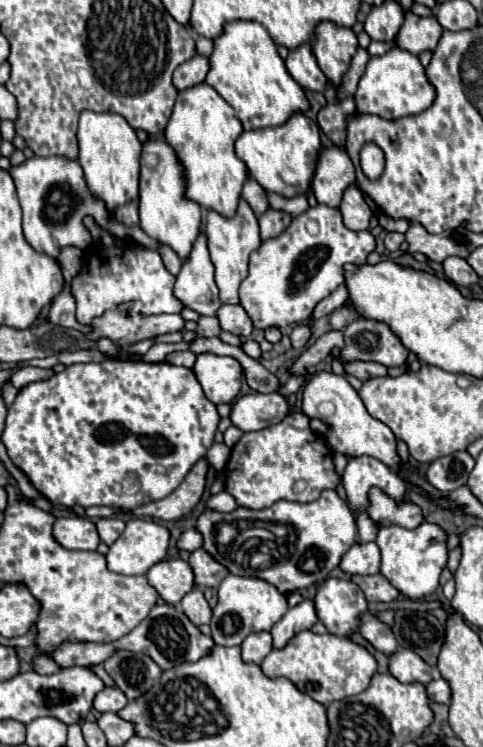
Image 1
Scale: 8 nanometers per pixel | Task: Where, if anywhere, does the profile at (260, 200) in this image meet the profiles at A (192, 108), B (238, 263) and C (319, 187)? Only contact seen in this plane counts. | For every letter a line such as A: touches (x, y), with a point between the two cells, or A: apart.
A: touches (243, 186)
B: touches (250, 207)
C: apart

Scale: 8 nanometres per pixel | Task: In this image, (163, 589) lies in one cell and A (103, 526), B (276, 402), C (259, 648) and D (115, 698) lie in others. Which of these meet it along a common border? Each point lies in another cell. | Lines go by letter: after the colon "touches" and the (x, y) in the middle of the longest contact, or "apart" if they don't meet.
A: apart
B: apart
C: apart
D: apart

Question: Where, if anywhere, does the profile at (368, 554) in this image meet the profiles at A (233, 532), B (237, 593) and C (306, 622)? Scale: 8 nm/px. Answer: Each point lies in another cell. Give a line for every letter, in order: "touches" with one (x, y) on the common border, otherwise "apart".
A: touches (344, 553)
B: apart
C: apart

